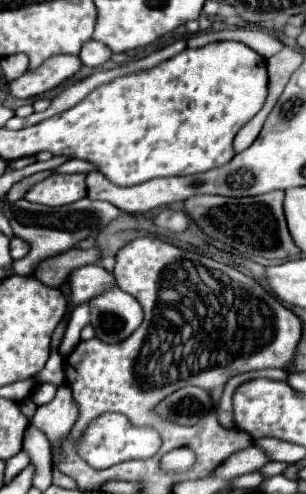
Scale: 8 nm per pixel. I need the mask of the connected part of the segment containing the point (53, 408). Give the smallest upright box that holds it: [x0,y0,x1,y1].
[31,385,79,449]

